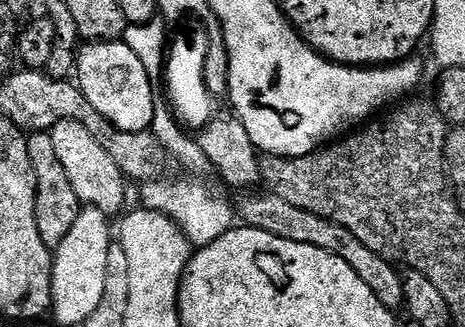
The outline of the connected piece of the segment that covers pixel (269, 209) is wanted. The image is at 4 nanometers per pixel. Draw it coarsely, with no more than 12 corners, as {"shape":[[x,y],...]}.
{"shape":[[249,191],[235,213],[250,229],[319,247],[347,263],[388,309],[401,273],[347,227],[279,195]]}

